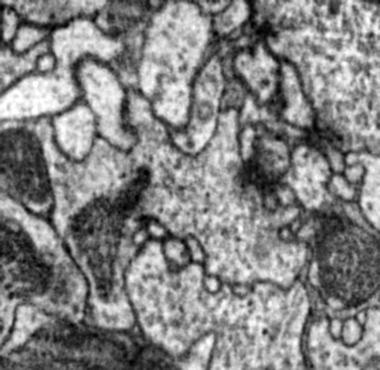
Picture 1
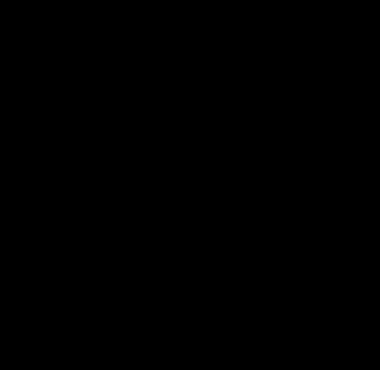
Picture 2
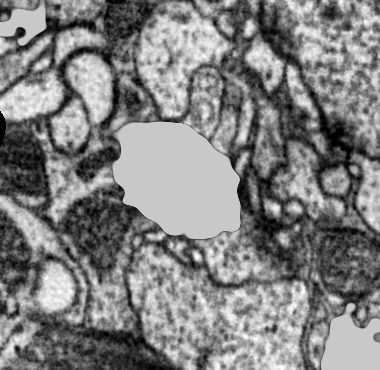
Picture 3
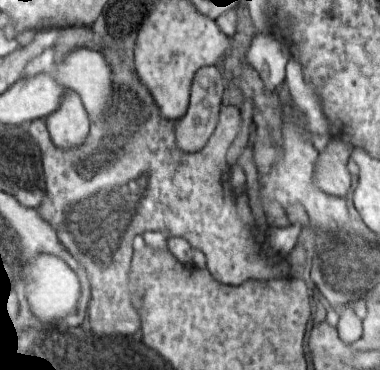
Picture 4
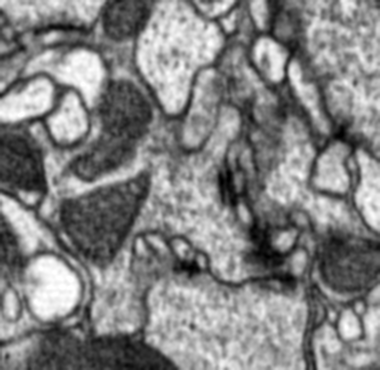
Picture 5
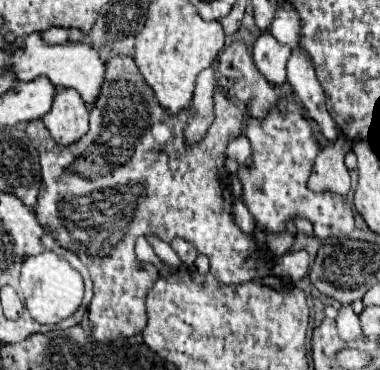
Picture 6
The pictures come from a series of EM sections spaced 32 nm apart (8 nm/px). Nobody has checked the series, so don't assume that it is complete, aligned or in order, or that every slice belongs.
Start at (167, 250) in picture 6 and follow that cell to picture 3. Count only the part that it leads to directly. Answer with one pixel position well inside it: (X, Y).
(158, 237)

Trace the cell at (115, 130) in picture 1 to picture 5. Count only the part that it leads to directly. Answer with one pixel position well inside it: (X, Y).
(79, 68)

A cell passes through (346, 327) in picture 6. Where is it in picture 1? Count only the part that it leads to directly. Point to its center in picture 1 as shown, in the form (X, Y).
(352, 330)

